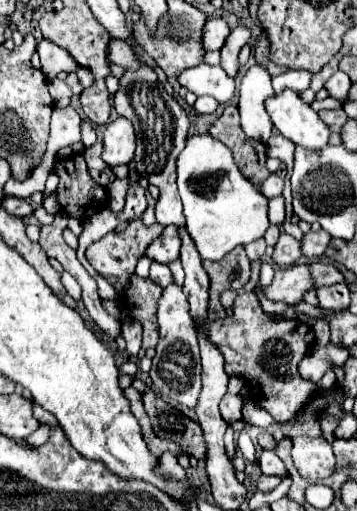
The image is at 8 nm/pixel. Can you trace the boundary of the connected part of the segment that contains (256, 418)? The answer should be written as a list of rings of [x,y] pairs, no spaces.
[[[250,402],[250,406],[246,406],[246,408],[242,408],[242,414],[244,414],[244,418],[248,416],[248,420],[252,424],[262,426],[262,428],[268,428],[268,426],[274,426],[276,424],[276,420],[266,410],[260,410],[254,402]]]

